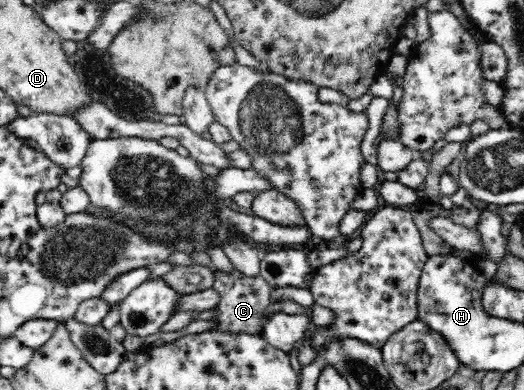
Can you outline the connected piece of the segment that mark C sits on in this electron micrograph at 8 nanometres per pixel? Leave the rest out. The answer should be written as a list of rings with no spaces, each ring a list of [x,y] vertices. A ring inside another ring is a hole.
[[[213,266],[211,267],[214,272],[214,286],[212,289],[221,295],[219,305],[213,308],[213,310],[219,313],[213,319],[218,322],[218,326],[211,331],[253,333],[255,335],[261,335],[267,341],[264,338],[264,332],[262,332],[262,327],[265,326],[265,322],[268,319],[267,315],[264,315],[264,310],[272,304],[288,301],[288,299],[276,300],[275,302],[271,300],[270,294],[274,288],[265,282],[261,274],[257,277],[245,277],[243,273],[239,273],[235,268],[232,274],[225,274],[223,271],[217,271],[217,269],[213,269]]]

